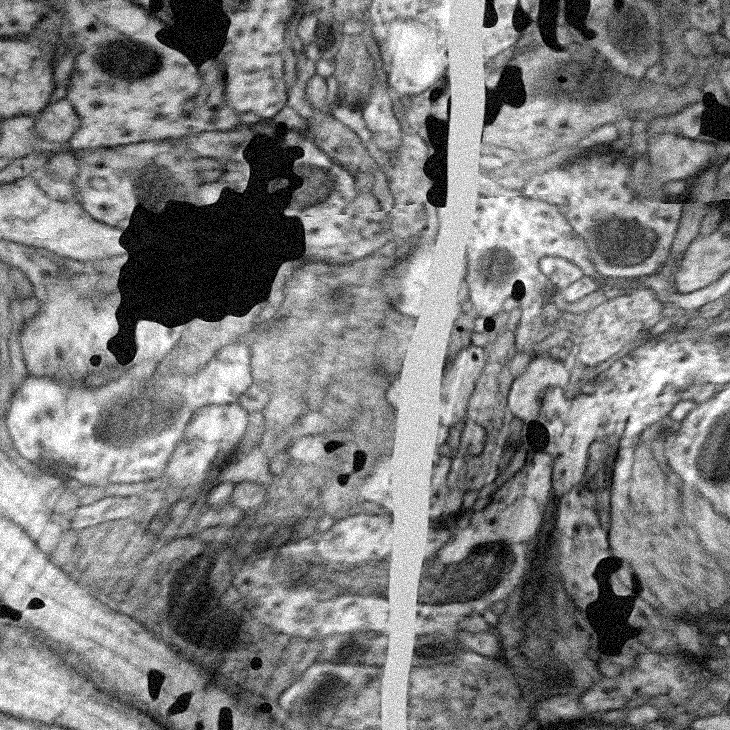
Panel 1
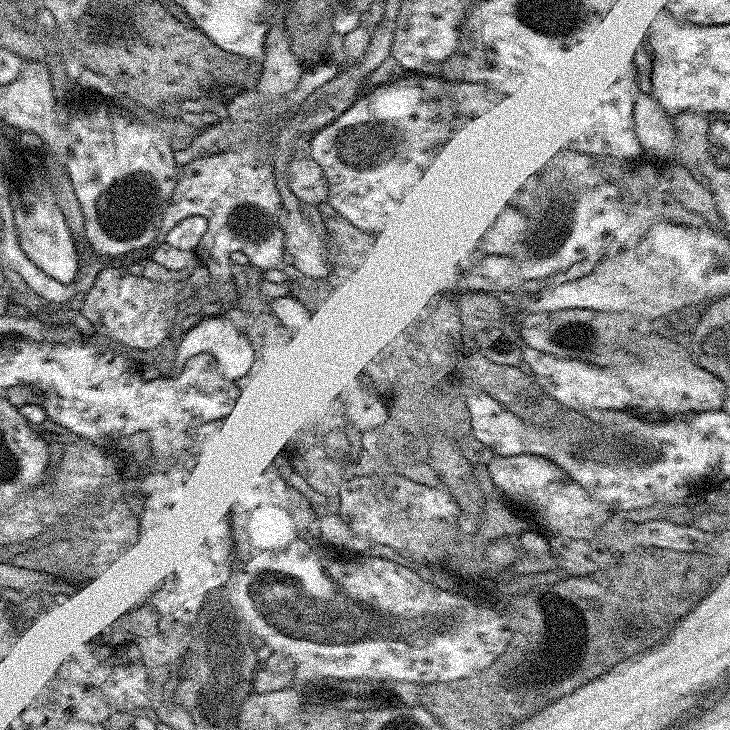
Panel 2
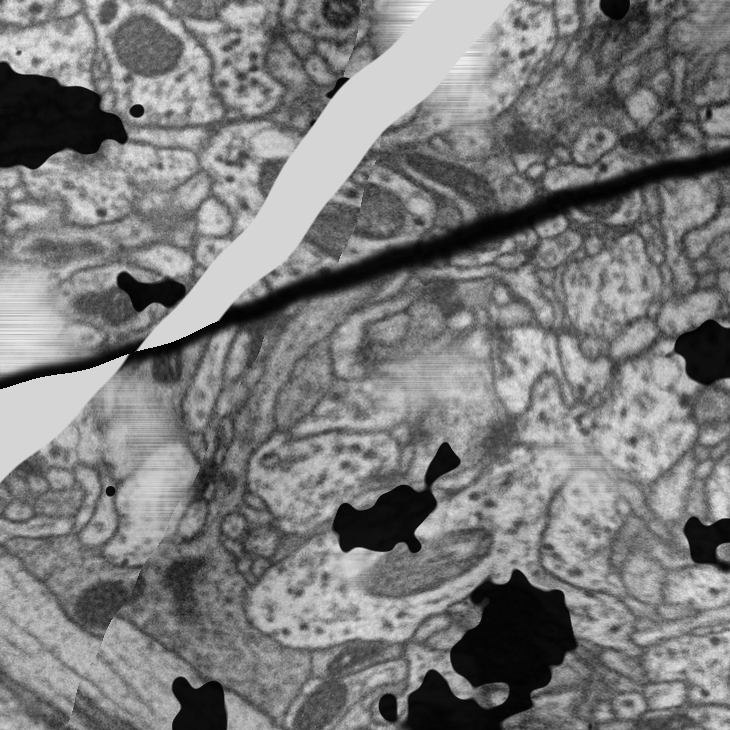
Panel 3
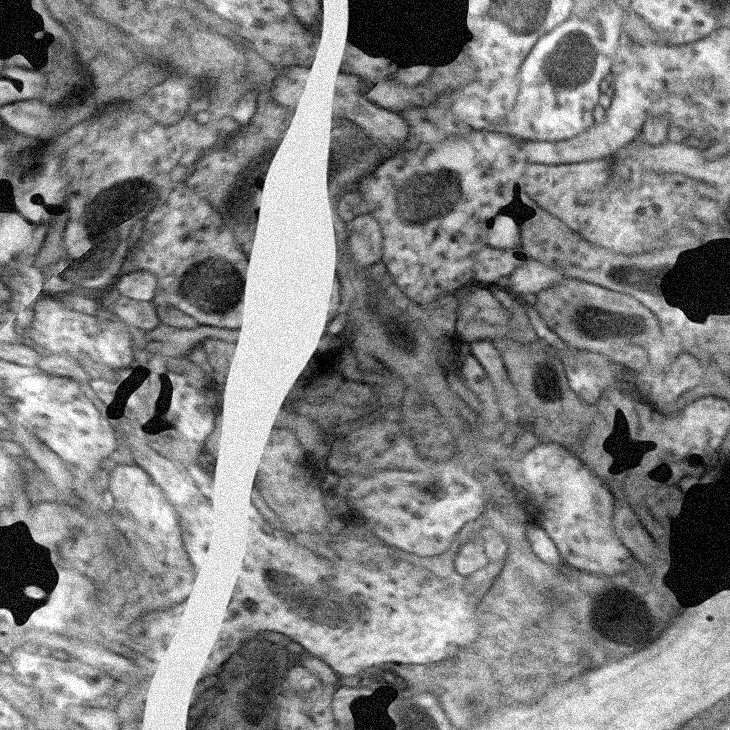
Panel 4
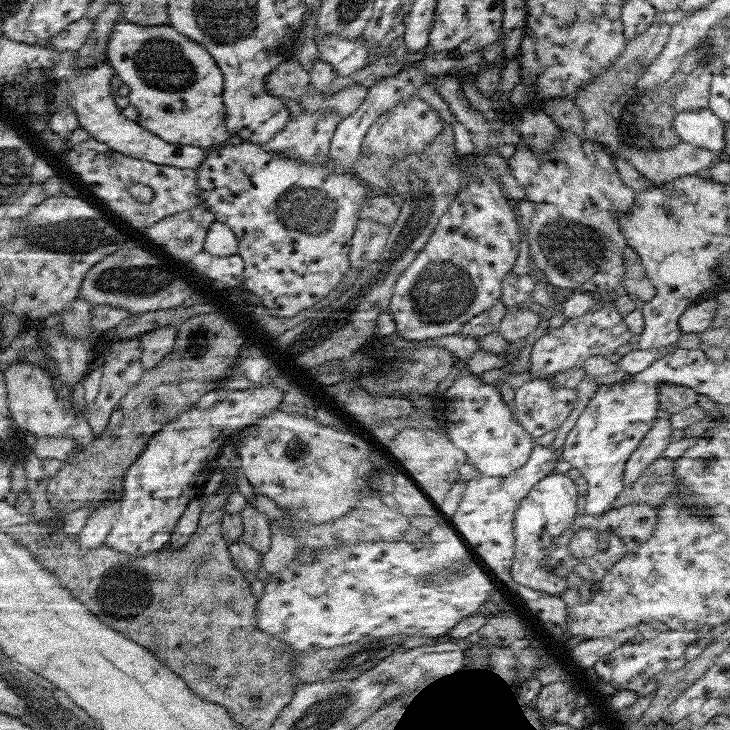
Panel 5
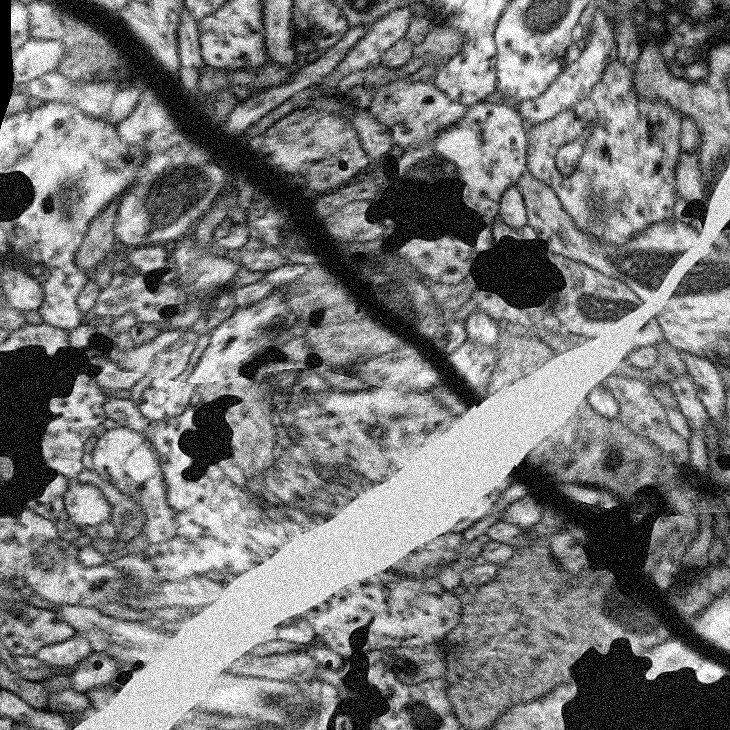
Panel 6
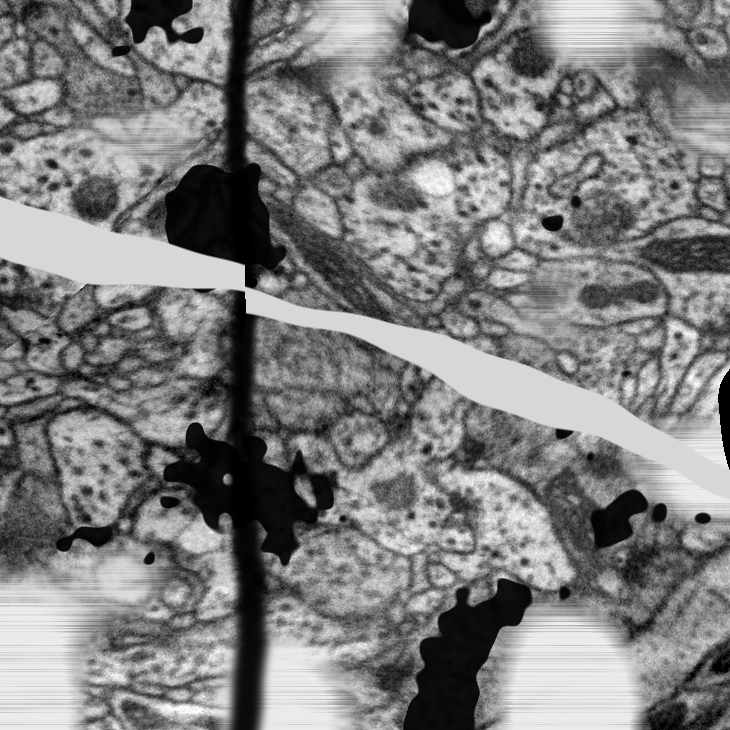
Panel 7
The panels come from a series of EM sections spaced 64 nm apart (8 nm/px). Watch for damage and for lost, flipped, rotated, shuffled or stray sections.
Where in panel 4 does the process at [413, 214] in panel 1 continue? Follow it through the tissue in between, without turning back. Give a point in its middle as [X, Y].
[366, 242]

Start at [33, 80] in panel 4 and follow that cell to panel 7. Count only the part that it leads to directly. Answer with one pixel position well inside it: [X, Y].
[35, 96]

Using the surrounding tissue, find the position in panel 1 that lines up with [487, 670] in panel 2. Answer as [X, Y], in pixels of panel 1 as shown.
[257, 625]

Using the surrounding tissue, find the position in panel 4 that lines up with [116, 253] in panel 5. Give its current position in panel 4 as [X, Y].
[633, 300]

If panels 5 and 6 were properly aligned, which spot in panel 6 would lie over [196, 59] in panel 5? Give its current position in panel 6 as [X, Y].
[518, 6]

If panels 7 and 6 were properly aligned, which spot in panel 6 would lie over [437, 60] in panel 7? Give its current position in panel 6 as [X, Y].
[467, 31]

